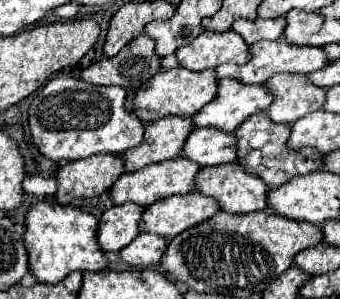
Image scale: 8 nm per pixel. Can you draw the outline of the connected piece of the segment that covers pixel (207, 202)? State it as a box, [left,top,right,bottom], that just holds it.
[140,193,220,239]

